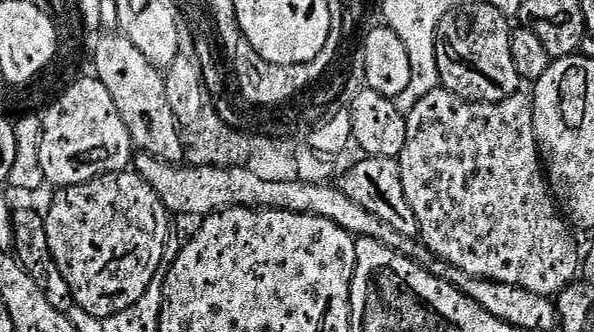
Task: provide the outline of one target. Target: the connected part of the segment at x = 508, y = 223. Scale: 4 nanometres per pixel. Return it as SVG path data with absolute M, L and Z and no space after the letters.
M437 85L432 91L420 96L414 102L417 104L410 109L409 115L407 111L404 116L405 144L399 156L401 180L403 181L403 193L407 193L407 205L411 205L411 213L415 213L420 242L424 243L438 259L445 260L468 275L503 281L507 285L519 285L549 297L558 290L559 285L566 282L565 274L569 271L569 258L573 255L573 239L569 236L568 225L570 226L570 224L563 218L562 212L549 190L547 176L537 149L537 138L533 128L533 105L530 96L521 94L509 93L492 101L465 99L462 95L457 95L453 91Z

